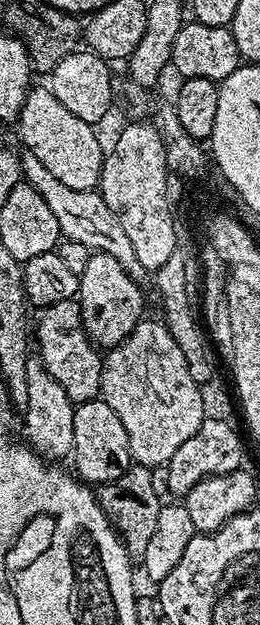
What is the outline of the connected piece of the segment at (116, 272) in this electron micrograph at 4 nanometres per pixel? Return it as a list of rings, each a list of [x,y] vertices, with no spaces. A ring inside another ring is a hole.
[[[108,252],[88,255],[83,274],[79,277],[77,299],[83,328],[91,343],[103,350],[115,348],[144,319],[143,292],[140,285]]]

